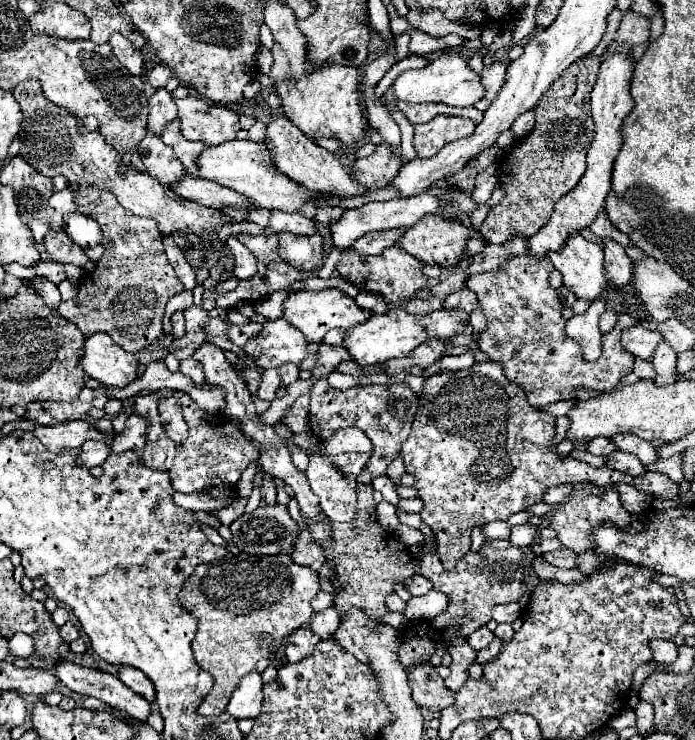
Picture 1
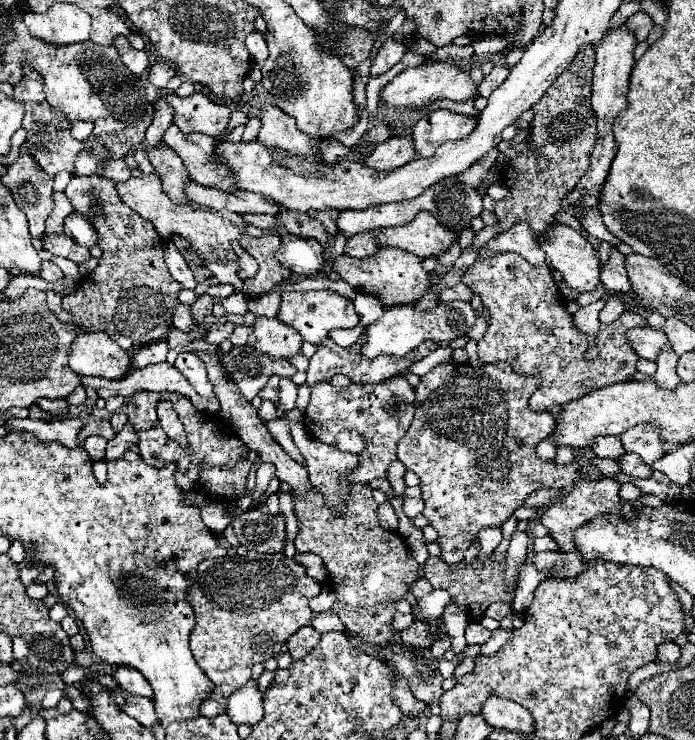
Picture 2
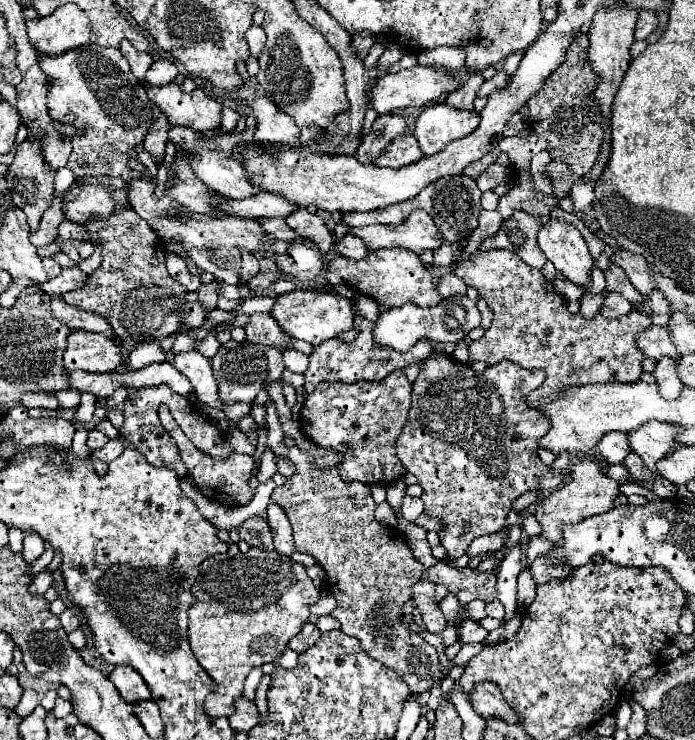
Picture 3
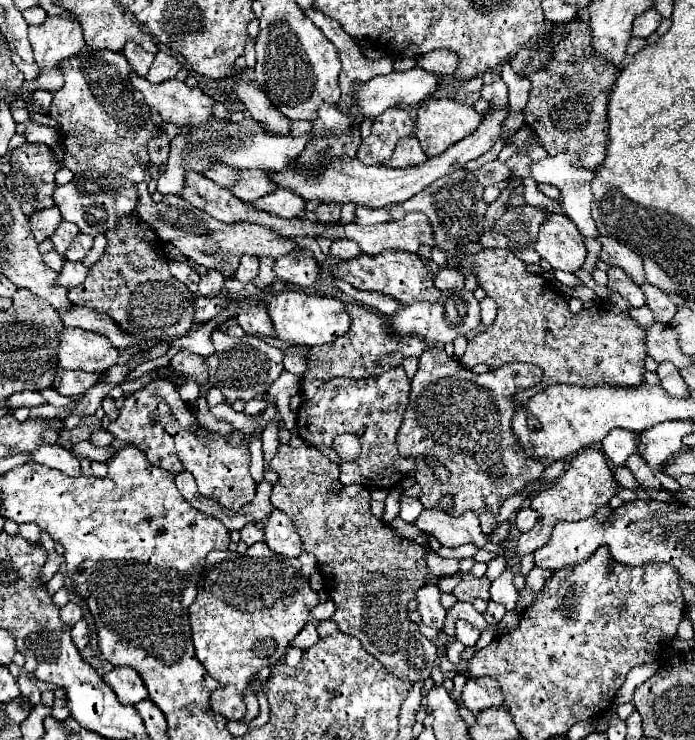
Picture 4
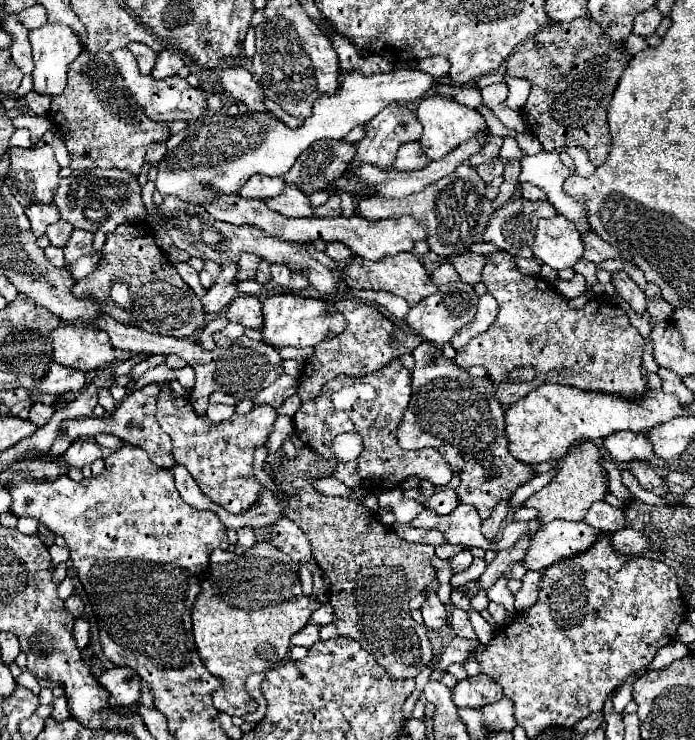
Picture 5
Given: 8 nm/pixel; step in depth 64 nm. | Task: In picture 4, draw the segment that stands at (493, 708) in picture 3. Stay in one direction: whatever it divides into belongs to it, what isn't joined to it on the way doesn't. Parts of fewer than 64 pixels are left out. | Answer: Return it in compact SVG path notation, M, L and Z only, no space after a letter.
M488 676L468 680L462 690L462 700L464 700L466 708L472 710L474 714L488 710L492 706L504 706L500 684L496 684L496 680L488 678Z

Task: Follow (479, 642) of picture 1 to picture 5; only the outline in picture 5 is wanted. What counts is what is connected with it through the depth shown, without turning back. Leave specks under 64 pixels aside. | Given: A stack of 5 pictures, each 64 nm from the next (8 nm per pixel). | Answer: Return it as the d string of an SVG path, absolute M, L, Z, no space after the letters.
M452 610L450 622L452 622L452 628L454 628L458 638L476 640L476 632L474 632L474 628L472 628L472 624L468 620L468 614L464 610Z

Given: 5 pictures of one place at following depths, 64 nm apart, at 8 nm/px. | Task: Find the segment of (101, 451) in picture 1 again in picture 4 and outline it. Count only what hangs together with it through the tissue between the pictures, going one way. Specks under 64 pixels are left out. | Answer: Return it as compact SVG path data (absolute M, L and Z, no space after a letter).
M96 428L96 430L90 434L90 442L92 442L94 446L110 446L110 444L114 444L116 440L112 438L110 432L102 432L102 430Z

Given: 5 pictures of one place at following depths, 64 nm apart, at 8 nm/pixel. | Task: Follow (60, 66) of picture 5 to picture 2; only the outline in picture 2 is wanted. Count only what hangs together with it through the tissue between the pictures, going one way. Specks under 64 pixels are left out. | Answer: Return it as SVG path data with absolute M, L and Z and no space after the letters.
M54 4L46 14L24 14L32 36L50 44L74 44L90 38L90 16L76 4Z

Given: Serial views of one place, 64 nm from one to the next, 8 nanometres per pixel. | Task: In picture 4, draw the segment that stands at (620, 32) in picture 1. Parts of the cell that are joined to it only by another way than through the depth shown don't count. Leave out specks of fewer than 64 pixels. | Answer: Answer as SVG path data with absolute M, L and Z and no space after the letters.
M648 8L646 12L642 12L642 14L634 20L632 36L636 36L636 38L648 38L652 32L656 32L660 20L662 20L662 16L660 16L654 8Z

